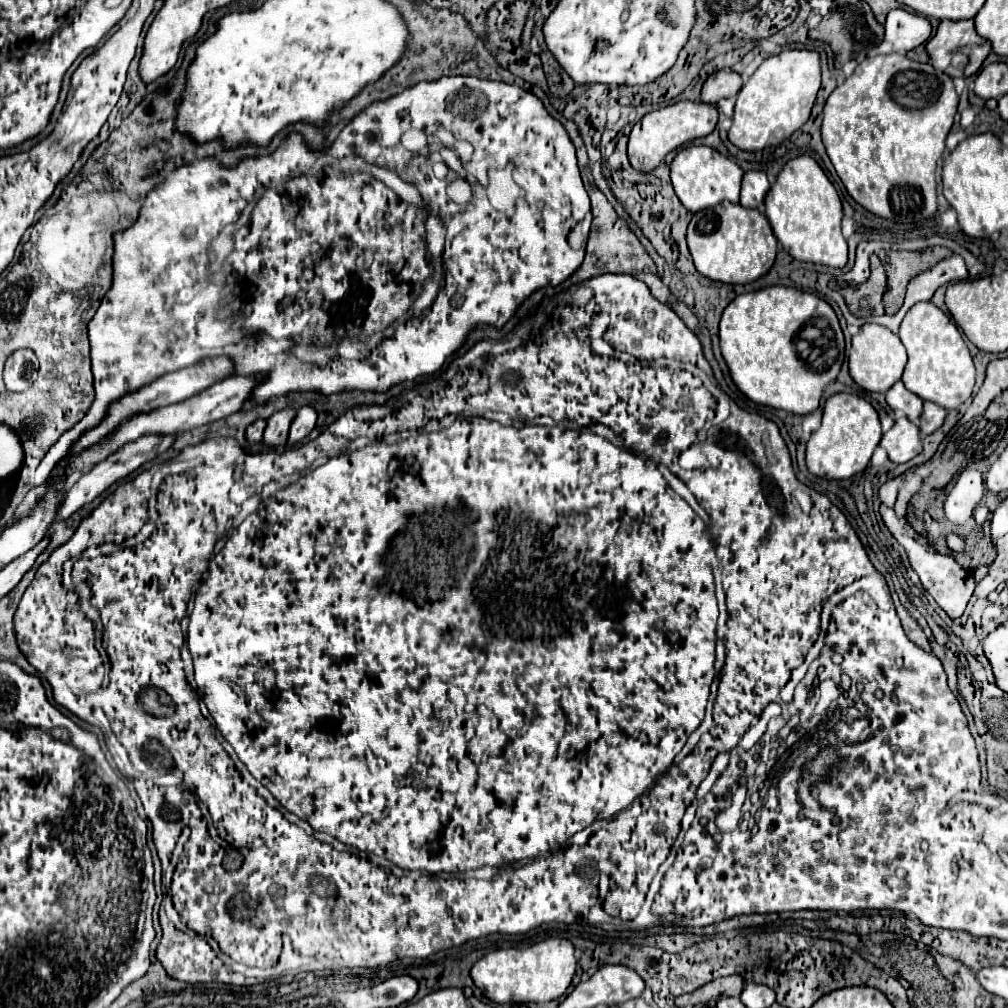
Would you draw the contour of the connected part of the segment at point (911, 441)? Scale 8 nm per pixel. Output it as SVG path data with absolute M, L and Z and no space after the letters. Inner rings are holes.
M901 416L899 420L895 420L893 428L883 434L881 446L887 450L891 462L895 464L909 462L923 450L921 430L913 422L909 422L909 418Z

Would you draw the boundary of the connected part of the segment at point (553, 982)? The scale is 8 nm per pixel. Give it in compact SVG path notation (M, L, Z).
M547 938L529 948L495 950L483 956L471 968L475 986L497 1004L525 1004L525 1002L551 1002L565 994L575 974L575 950L565 938Z

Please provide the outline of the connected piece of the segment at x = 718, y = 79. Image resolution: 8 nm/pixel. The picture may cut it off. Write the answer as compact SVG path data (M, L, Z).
M719 70L711 74L701 90L701 100L707 104L717 104L721 98L735 96L741 90L741 76L733 70Z

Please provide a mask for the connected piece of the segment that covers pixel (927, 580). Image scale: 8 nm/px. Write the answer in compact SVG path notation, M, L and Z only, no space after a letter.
M881 504L879 512L881 512L881 518L883 518L885 526L889 528L889 532L891 532L891 534L895 536L895 540L905 548L905 552L907 552L907 556L909 556L909 562L911 562L913 570L917 572L917 576L919 576L923 588L935 598L935 602L937 602L951 618L959 618L959 616L963 614L963 610L965 610L965 606L967 606L967 602L969 602L973 590L975 590L975 578L973 578L973 574L967 572L967 570L963 570L953 556L943 556L943 554L931 554L931 552L927 552L915 538L909 536L905 524L897 518L895 510L891 510L891 508L887 508L885 504Z

